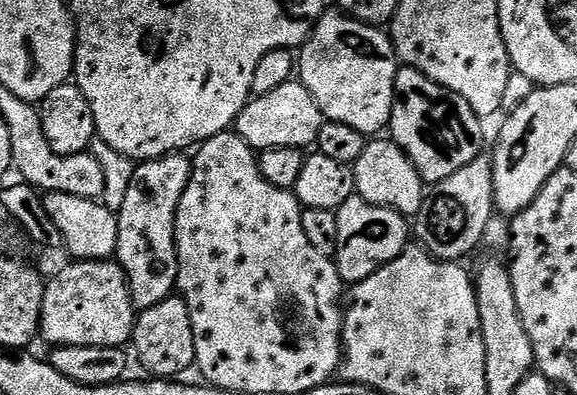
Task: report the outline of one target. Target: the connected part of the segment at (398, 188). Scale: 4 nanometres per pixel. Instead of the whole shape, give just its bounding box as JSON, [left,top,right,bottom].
[355,137,425,217]

